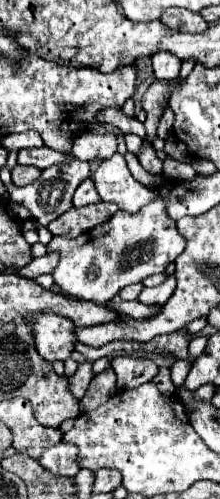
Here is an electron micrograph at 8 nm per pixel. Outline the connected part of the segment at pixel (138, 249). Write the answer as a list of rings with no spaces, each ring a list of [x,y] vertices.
[[[156,197],[136,213],[116,211],[106,223],[70,239],[64,235],[52,237],[48,253],[58,253],[58,267],[52,271],[54,283],[64,295],[94,303],[112,301],[120,289],[144,281],[150,275],[162,273],[182,251],[186,241],[176,233],[176,223],[166,213],[166,199]]]

